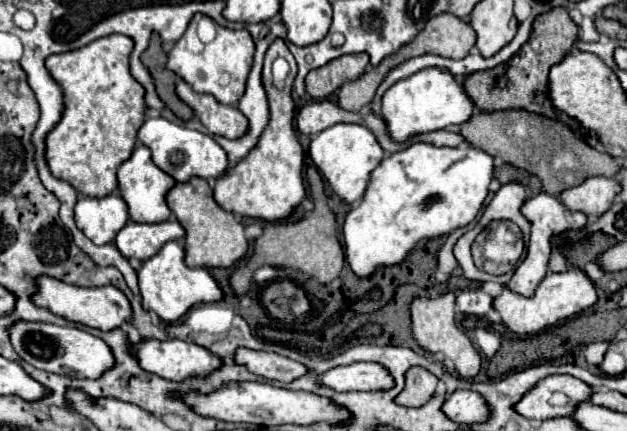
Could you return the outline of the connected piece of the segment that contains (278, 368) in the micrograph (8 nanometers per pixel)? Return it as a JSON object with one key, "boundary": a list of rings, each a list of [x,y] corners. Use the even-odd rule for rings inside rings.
{"boundary":[[[237,348],[235,350],[235,364],[247,366],[253,374],[267,378],[267,380],[279,380],[279,382],[291,382],[307,372],[307,368],[291,358],[279,356],[275,352],[265,350],[249,350],[249,348]]]}

